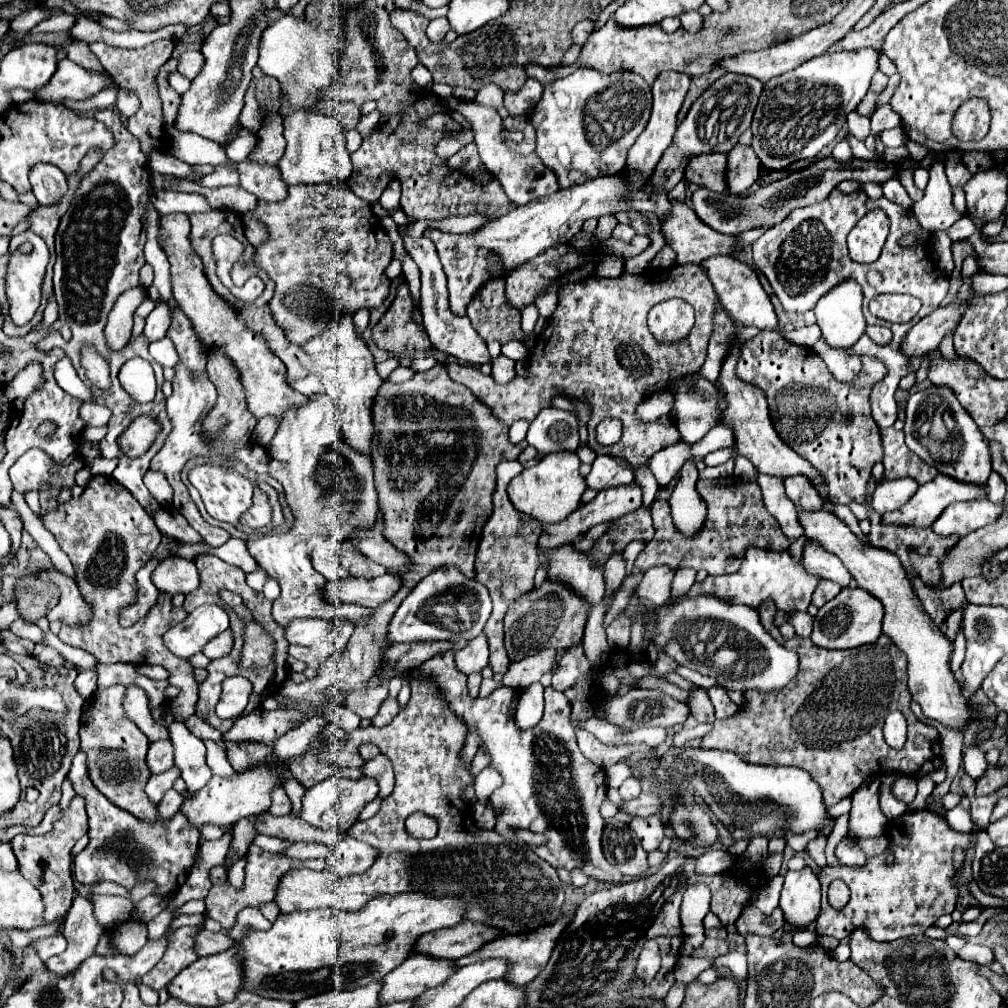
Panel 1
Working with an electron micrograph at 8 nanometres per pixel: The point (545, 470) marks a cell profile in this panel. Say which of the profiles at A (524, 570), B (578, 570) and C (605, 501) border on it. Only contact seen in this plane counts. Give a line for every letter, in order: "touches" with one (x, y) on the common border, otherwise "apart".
A: touches (513, 504)
B: apart
C: touches (562, 519)

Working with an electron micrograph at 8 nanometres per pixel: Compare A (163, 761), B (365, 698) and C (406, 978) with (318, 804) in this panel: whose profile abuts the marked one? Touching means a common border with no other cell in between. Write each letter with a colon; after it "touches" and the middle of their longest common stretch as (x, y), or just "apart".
A: apart
B: apart
C: apart

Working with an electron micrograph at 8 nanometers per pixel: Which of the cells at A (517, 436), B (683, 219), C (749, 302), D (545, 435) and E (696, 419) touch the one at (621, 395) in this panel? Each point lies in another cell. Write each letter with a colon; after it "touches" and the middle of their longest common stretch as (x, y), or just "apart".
A: touches (519, 420)
B: touches (688, 263)
C: touches (710, 282)
D: touches (538, 413)
E: touches (675, 426)

